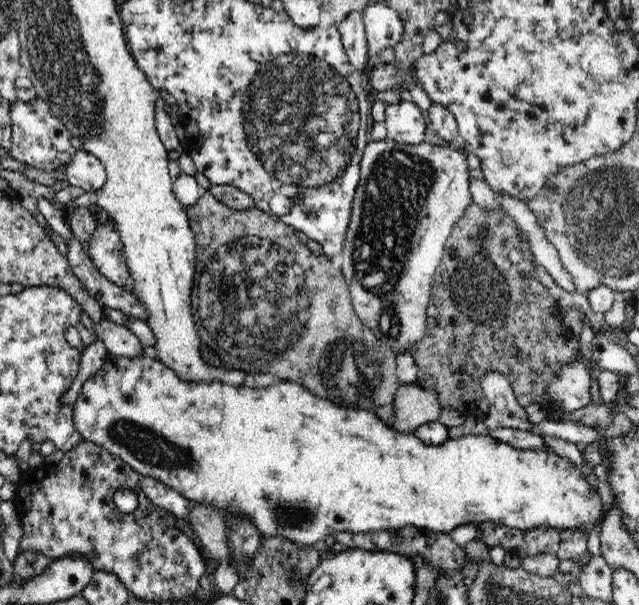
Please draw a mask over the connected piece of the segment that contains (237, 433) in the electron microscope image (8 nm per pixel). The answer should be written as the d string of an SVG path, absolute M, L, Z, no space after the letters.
M112 356L94 376L84 382L75 404L75 428L85 437L108 452L116 454L120 460L127 461L141 476L153 476L168 488L179 492L189 501L201 502L212 506L213 510L223 515L226 510L235 510L237 514L247 514L255 518L258 529L267 537L287 538L300 548L310 548L314 542L333 536L336 532L376 532L402 526L418 526L436 532L449 533L456 526L493 523L516 530L530 530L540 526L550 526L558 530L581 530L587 535L592 532L596 522L603 515L602 498L598 489L592 487L582 469L570 460L562 458L555 452L546 450L519 450L506 442L489 436L462 436L457 440L448 440L440 445L426 445L414 437L413 433L402 433L388 426L372 412L362 408L331 403L329 400L311 394L300 382L277 381L266 388L248 388L213 382L212 384L189 385L177 379L172 370L158 360L146 356Z

